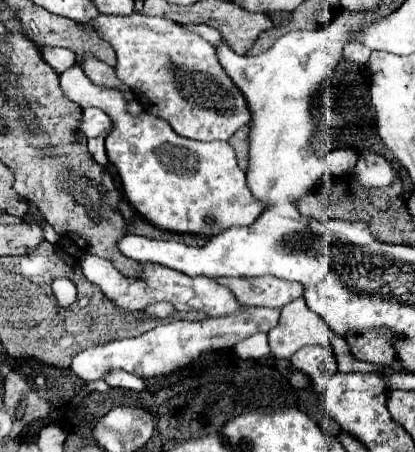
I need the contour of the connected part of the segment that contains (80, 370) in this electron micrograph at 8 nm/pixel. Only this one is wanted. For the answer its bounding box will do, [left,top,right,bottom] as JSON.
[72,306,280,382]

